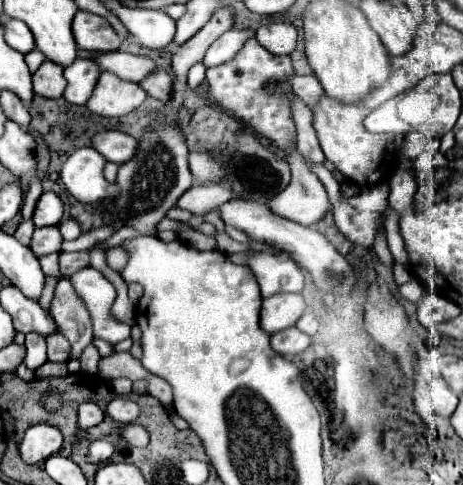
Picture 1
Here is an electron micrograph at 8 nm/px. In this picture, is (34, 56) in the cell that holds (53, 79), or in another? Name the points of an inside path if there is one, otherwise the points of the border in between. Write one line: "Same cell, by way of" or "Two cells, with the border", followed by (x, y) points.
Two cells, with the border (32, 74), (35, 74), (37, 72), (37, 69), (39, 69), (39, 67), (46, 61), (46, 59)

